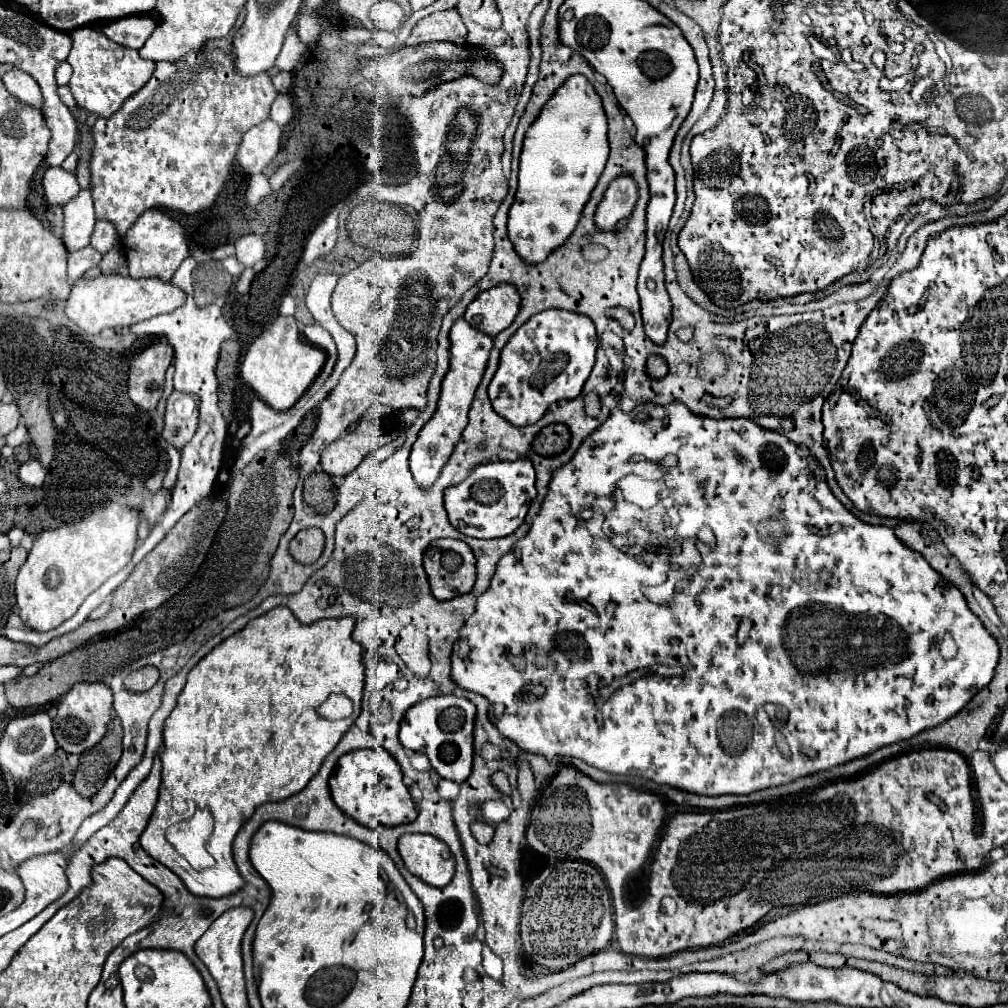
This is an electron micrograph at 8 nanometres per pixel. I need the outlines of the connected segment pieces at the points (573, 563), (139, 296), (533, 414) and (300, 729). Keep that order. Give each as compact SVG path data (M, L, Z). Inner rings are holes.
M648 403L636 407L630 413L624 413L620 407L614 407L610 411L608 421L584 439L576 455L566 465L554 471L548 487L548 495L538 515L534 517L532 529L524 539L520 539L514 545L510 553L506 553L500 559L488 591L480 595L474 615L466 619L466 625L460 631L458 647L468 647L468 655L461 660L452 653L452 679L456 681L458 687L488 697L490 703L506 705L506 711L498 717L496 725L500 733L506 739L512 739L522 751L544 755L546 759L554 759L556 755L578 757L588 765L608 773L630 775L634 771L634 775L638 777L646 777L656 783L666 783L670 787L698 793L698 795L724 795L724 793L744 795L744 793L754 793L758 789L784 785L796 777L804 777L820 769L842 765L850 759L864 757L884 745L896 743L900 739L908 739L928 727L936 727L942 721L956 715L960 709L964 709L968 701L992 681L994 669L998 665L998 655L1000 655L998 643L982 627L980 619L968 609L964 595L952 583L948 583L940 573L936 573L920 553L904 547L896 539L890 527L874 527L862 523L832 495L832 491L826 485L824 469L810 453L808 447L796 445L788 441L784 435L766 431L742 417L716 421L716 419L692 415L688 407L682 403L670 403L666 407ZM634 455L644 455L645 461L649 464L646 462L630 464L630 459ZM668 455L678 457L676 467L668 469L656 464ZM639 468L642 472L647 470L651 472L653 468L654 480L664 479L665 485L670 488L670 495L660 494L657 504L661 505L661 512L665 512L665 520L668 517L668 509L673 506L678 508L681 521L676 526L676 534L670 534L670 523L658 521L658 513L656 513L659 512L658 507L642 509L626 501L622 489L616 485L622 477L639 471ZM698 484L704 487L704 496L701 496ZM596 513L604 515L600 531L596 529L596 524L588 524ZM704 525L710 525L720 545L718 589L694 591L694 607L690 607L690 611L686 613L674 613L672 605L658 605L646 599L642 587L664 583L668 577L666 575L668 569L678 567L676 563L670 563L670 557L674 553L680 553L681 543L695 537ZM742 617L748 617L752 621L752 629L748 639L742 645L738 645L736 625L740 623ZM946 633L950 633L958 645L958 653L952 659L944 659L940 655L940 643ZM506 653L514 655L514 659L510 661ZM656 663L670 665L670 667L680 663L692 667L686 669L682 675L674 675L674 677L658 675L658 679L632 679L630 683L628 681L622 683L628 673L636 669L652 667ZM590 675L598 677L598 689L612 689L612 695L606 701L596 699L594 691L588 685ZM748 721L752 723L750 739L748 739ZM778 735L782 735L790 747L788 759L780 753L776 745Z
M98 275L90 281L76 281L68 297L66 315L86 333L98 335L106 327L126 327L184 305L184 291L160 277L132 279L122 275Z
M548 309L530 317L506 343L488 395L494 411L512 425L536 423L552 403L576 399L586 383L598 347L594 323L586 315Z
M280 605L252 619L244 629L224 639L188 673L186 687L178 695L178 703L164 723L160 797L148 827L140 835L140 845L152 859L174 871L190 893L204 897L226 897L244 887L244 879L240 877L232 857L232 843L240 827L258 805L282 801L302 791L318 773L326 755L338 745L342 735L360 715L364 689L364 649L360 643L352 641L354 621L356 619L350 615L340 619L322 619L316 623L300 623L288 607ZM332 693L346 695L354 703L352 715L338 721L318 715L318 707ZM198 807L208 807L214 819L208 851L216 859L216 865L202 871L192 869L164 837L170 825L190 819Z

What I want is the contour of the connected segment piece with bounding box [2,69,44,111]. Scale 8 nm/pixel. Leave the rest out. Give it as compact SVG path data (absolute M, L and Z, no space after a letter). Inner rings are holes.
M10 69L8 73L4 73L2 81L4 81L10 95L20 99L24 105L30 105L30 107L42 111L42 101L44 99L42 99L38 83L32 77L28 77L26 73L22 73L18 69Z

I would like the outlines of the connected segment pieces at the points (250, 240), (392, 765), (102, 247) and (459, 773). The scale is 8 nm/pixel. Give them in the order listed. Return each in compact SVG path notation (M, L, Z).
M246 233L242 235L236 243L236 255L238 255L238 261L244 263L244 267L252 267L256 265L256 261L260 261L264 257L264 241L256 235L256 233Z
M356 749L338 759L336 769L330 777L330 793L334 803L358 823L370 825L370 819L376 819L386 827L394 827L394 825L410 823L418 815L412 795L402 779L404 779L402 769L388 751Z
M98 221L94 227L94 235L92 235L92 247L100 253L106 253L116 245L116 241L118 241L116 229L106 221Z
M440 695L424 699L406 711L404 723L400 725L400 743L406 749L426 753L434 771L440 777L462 783L472 771L474 721L476 721L476 705L466 697Z

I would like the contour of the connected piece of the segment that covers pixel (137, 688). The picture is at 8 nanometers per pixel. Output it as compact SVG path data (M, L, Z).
M142 667L134 673L130 673L126 679L124 679L124 687L128 691L134 691L134 693L142 693L142 691L148 691L152 689L152 685L158 681L158 669L156 667Z

